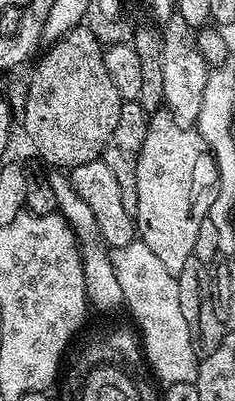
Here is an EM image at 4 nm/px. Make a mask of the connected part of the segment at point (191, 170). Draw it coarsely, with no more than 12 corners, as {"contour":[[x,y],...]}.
{"contour":[[151,113],[136,234],[168,272],[199,249],[218,198],[202,133]]}

